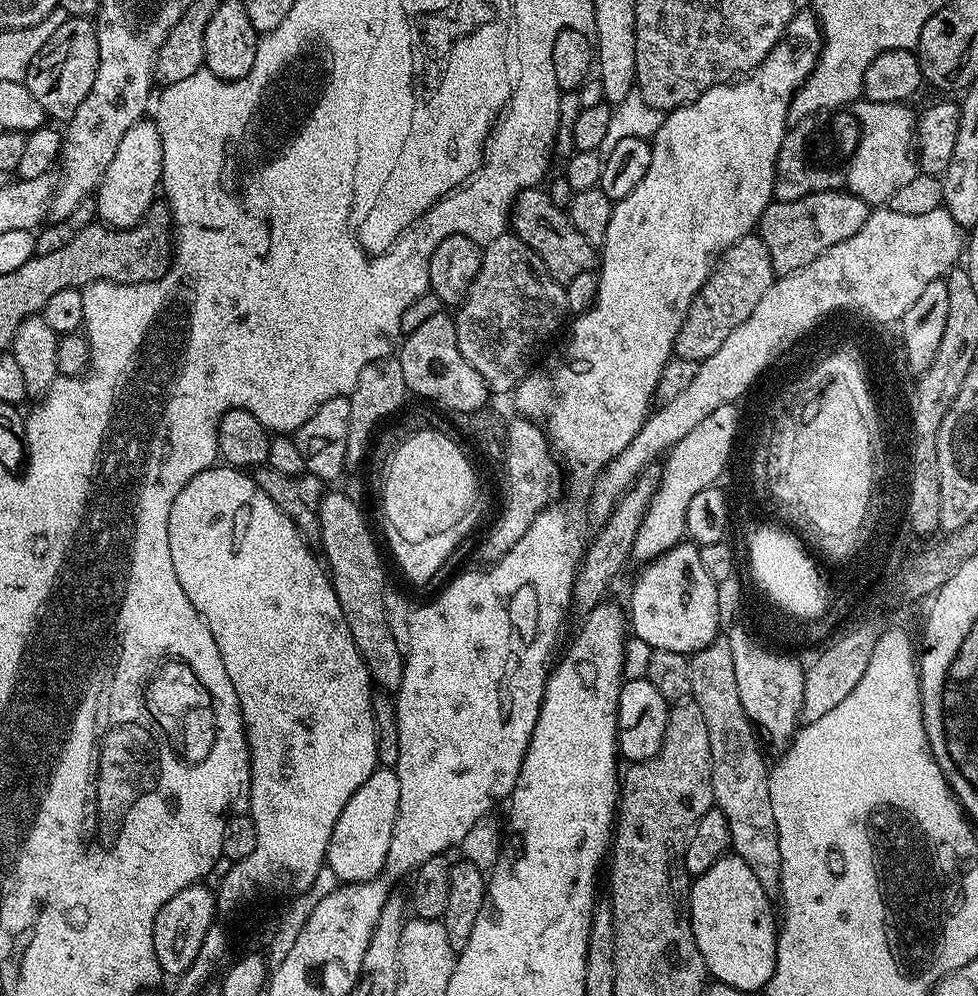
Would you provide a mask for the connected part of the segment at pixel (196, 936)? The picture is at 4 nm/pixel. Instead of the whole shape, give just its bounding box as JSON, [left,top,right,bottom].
[154,882,217,978]

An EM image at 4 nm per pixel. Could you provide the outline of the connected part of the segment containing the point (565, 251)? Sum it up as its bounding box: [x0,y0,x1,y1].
[510,187,597,286]

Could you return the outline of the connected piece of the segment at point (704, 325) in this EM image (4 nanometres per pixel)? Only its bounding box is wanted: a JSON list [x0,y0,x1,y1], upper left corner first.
[675,234,773,362]

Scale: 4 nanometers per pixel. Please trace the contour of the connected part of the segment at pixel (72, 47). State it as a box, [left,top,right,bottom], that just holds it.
[22,16,98,122]

